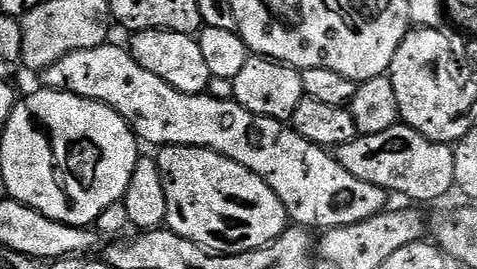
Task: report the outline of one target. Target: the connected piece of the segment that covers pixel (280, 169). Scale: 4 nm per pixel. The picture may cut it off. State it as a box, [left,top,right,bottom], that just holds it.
[41,43,388,229]

